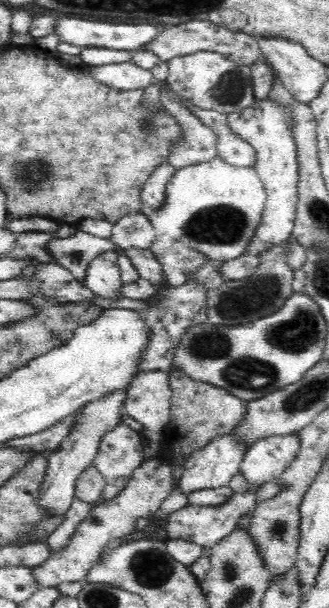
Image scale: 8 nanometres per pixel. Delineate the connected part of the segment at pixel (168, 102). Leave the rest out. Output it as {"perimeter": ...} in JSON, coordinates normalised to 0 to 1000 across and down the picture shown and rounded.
{"perimeter":[[[492,150],[486,164],[544,209],[544,230],[517,240],[508,258],[517,271],[547,278],[663,257],[663,224],[550,173],[535,151]]]}

